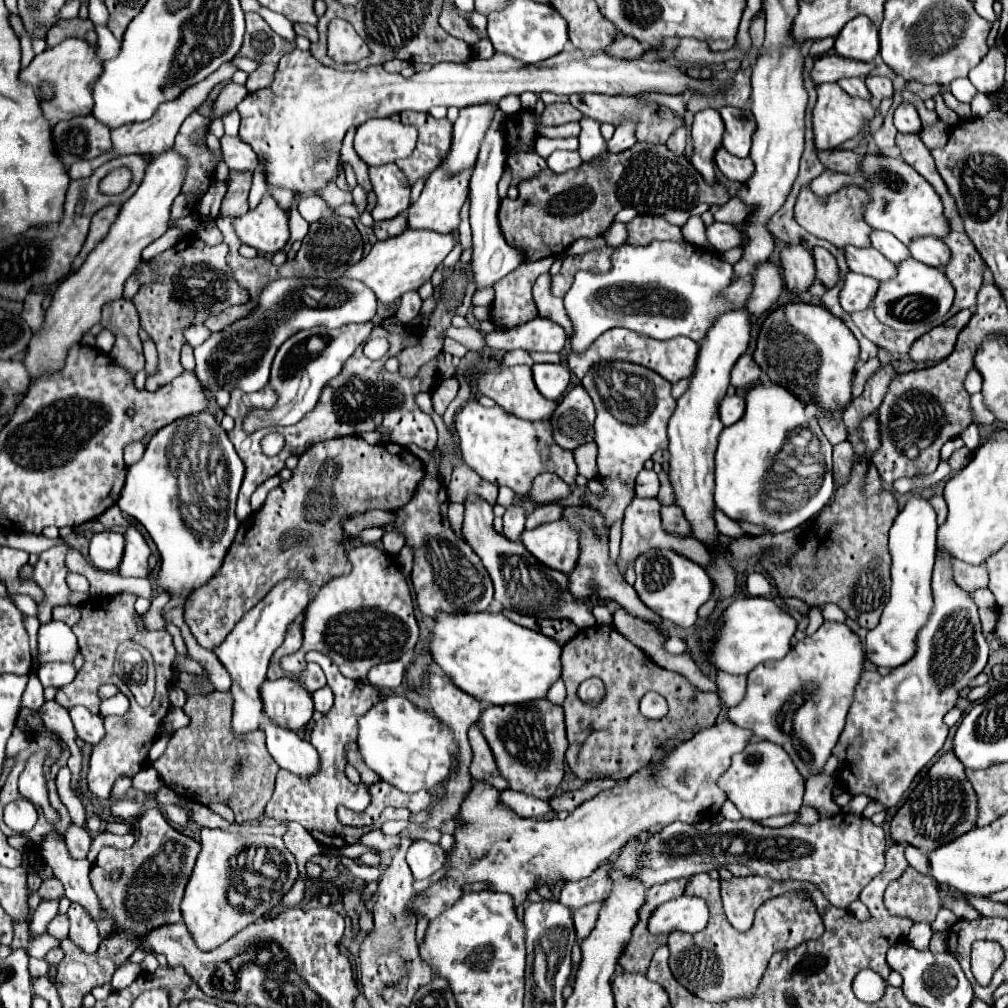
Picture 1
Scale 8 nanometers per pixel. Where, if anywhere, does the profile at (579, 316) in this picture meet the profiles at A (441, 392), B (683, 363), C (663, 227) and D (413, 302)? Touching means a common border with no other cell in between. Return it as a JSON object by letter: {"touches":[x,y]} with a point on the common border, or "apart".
{"A":"apart","B":{"touches":[611,328]},"C":{"touches":[653,240]},"D":"apart"}

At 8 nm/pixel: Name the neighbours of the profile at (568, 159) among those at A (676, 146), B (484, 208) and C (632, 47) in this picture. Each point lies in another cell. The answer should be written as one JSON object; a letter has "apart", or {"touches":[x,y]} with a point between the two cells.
{"A":"apart","B":"apart","C":"apart"}

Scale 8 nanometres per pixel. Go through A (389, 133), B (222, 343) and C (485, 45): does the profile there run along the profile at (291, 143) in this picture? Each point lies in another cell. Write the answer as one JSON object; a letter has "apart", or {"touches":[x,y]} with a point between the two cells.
{"A":{"touches":[370,119]},"B":"apart","C":{"touches":[484,59]}}

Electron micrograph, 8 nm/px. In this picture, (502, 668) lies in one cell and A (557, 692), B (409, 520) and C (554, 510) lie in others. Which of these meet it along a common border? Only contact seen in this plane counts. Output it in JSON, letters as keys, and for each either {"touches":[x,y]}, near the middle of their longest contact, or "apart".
{"A":{"touches":[551,686]},"B":{"touches":[457,613]},"C":"apart"}

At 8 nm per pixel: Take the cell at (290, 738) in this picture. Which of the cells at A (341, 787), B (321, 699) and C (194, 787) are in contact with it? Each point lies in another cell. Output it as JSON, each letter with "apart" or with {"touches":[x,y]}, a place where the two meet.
{"A":{"touches":[306,776]},"B":"apart","C":{"touches":[268,751]}}

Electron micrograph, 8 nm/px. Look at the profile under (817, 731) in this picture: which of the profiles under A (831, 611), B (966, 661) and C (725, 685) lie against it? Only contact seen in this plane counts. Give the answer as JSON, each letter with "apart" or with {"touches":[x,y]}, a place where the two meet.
{"A":{"touches":[834,621]},"B":{"touches":[847,712]},"C":{"touches":[744,695]}}

